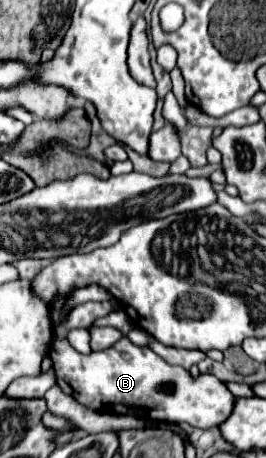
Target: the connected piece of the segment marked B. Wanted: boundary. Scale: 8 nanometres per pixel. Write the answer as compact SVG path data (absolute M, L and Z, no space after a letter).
M126 336L108 350L78 354L68 340L54 340L52 362L56 384L96 412L130 414L152 422L186 422L196 428L214 428L224 422L232 410L236 396L212 374L200 374L196 380L180 368L166 364L148 346L136 346Z

